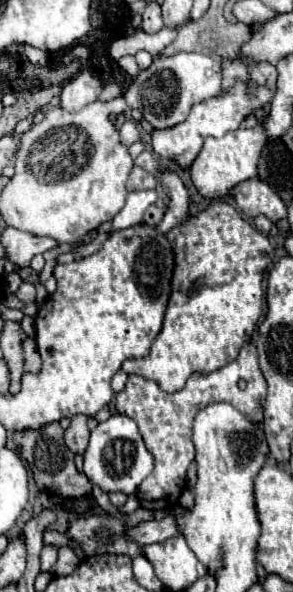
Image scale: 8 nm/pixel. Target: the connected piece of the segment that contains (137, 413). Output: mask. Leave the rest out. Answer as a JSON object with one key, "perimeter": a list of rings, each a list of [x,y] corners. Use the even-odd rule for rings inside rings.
{"perimeter":[[[245,344],[239,352],[239,356],[229,362],[227,366],[209,372],[209,374],[199,374],[193,372],[187,380],[187,384],[169,394],[161,390],[153,380],[147,380],[143,376],[129,376],[125,388],[115,394],[115,408],[119,414],[129,416],[135,420],[139,426],[139,432],[145,440],[147,450],[151,450],[155,458],[155,468],[153,472],[141,482],[137,488],[137,500],[143,508],[147,510],[169,510],[175,506],[185,490],[185,478],[187,478],[187,468],[193,462],[193,442],[191,442],[191,428],[193,428],[193,418],[195,414],[213,404],[213,402],[231,402],[237,406],[249,420],[261,422],[263,420],[263,402],[267,396],[267,382],[259,370],[257,364],[257,350],[253,344]],[[239,380],[245,380],[245,388],[239,388]]]}

